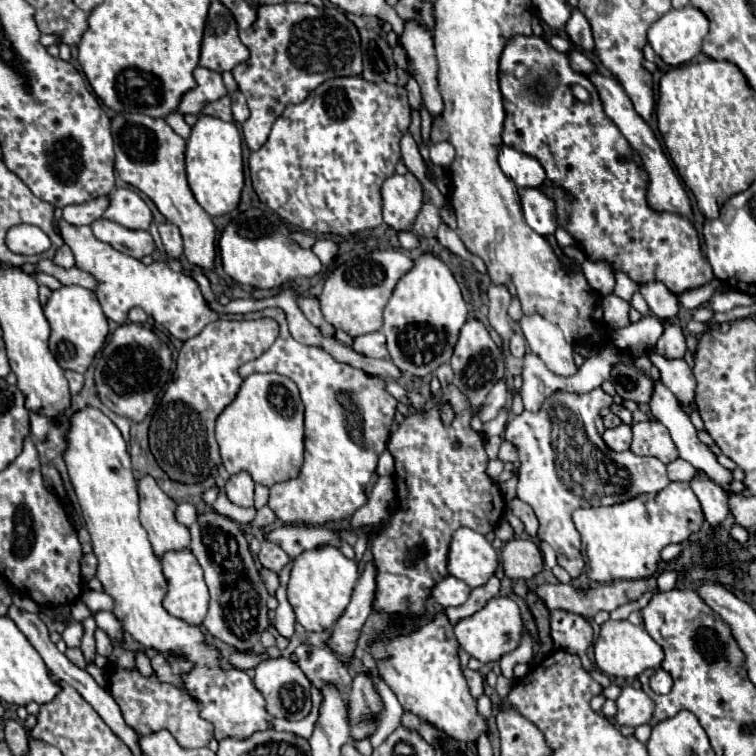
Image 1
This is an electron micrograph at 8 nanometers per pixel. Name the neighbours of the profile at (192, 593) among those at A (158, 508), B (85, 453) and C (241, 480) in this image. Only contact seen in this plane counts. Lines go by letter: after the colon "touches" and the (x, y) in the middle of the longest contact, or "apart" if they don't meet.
A: touches (174, 549)
B: touches (165, 595)
C: apart

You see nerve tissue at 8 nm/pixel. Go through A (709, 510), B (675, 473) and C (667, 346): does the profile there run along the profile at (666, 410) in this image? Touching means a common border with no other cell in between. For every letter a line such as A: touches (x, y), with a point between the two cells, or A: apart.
A: touches (711, 479)
B: touches (689, 462)
C: apart

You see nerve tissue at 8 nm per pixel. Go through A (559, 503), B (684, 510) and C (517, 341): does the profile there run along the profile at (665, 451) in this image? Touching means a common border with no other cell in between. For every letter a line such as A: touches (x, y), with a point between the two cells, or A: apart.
A: touches (647, 455)
B: apart
C: apart

